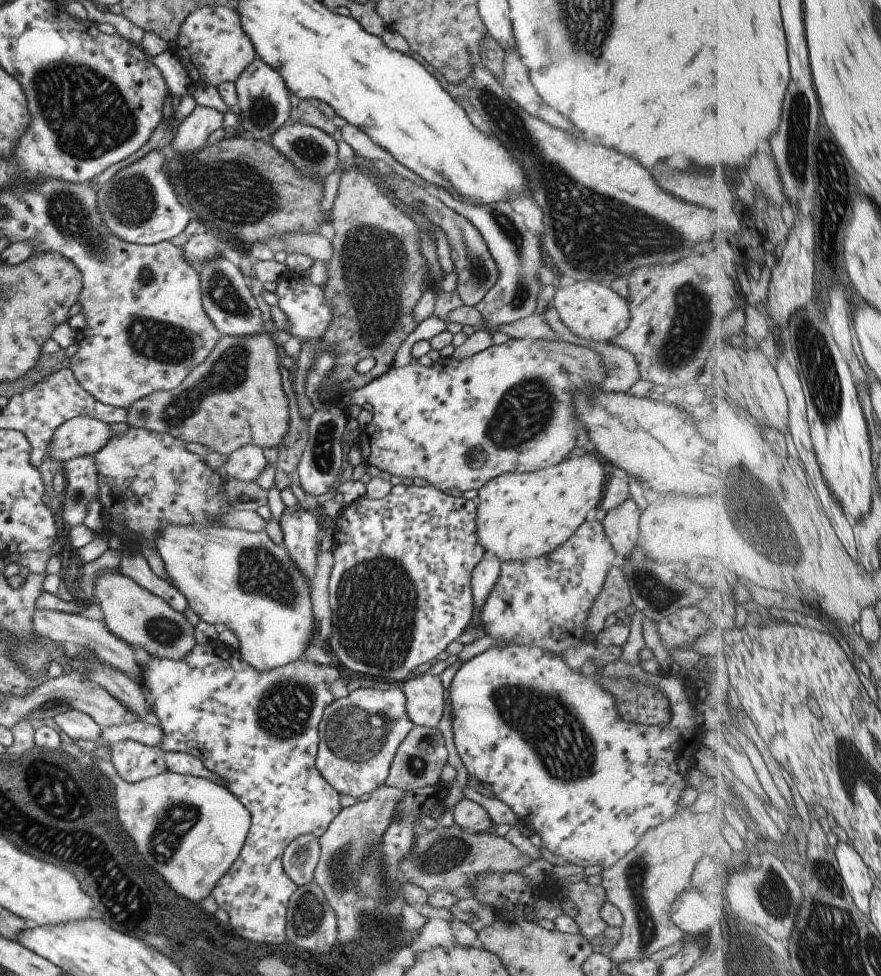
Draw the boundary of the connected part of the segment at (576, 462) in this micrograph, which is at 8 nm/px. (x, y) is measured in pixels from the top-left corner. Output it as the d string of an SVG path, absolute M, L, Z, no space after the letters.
M574 456L566 458L556 466L538 469L536 472L504 473L490 480L482 488L478 489L477 516L476 516L476 536L478 544L484 548L485 552L491 552L498 556L498 560L503 562L514 562L515 560L530 560L542 558L558 550L562 544L566 544L576 529L586 521L588 512L594 510L602 500L604 494L604 484L606 484L606 470L604 464L598 456Z

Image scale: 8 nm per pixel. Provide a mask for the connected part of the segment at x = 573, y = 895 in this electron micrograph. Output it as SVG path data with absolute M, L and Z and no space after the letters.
M583 879L582 881L574 884L569 884L566 887L568 889L568 897L577 905L579 912L574 918L577 922L578 928L580 928L580 935L591 940L593 937L602 934L607 927L607 922L600 916L600 910L602 906L608 901L606 898L606 892L604 887L600 885L589 885Z

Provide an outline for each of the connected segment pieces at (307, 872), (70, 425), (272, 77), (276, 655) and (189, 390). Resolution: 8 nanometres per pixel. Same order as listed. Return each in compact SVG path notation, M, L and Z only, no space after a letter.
M304 834L292 840L282 858L282 868L286 876L296 886L306 886L313 881L313 874L320 856L319 838L314 834Z
M79 416L58 426L50 440L47 454L62 464L72 458L92 457L112 436L113 432L108 423Z
M256 59L235 81L237 107L240 109L240 129L256 140L267 140L290 118L290 92L284 79L262 59Z
M166 524L162 526L162 530L158 530L158 536L156 536L155 548L158 554L160 554L165 572L170 580L170 584L179 590L186 600L188 600L189 608L204 622L208 624L224 624L234 632L234 636L238 637L238 652L240 656L248 663L251 664L260 672L270 672L274 668L280 668L280 666L286 666L294 660L303 657L306 649L311 646L312 637L316 624L314 622L314 616L312 615L312 600L310 582L306 580L306 576L296 568L294 561L289 558L289 553L284 545L274 543L268 536L265 530L262 532L248 532L242 529L233 529L230 527L216 528L216 526L189 524L186 526L178 526L173 524Z
M264 330L254 336L221 335L210 356L198 364L180 386L172 390L158 390L134 402L126 409L126 423L131 428L150 432L168 432L184 442L196 442L218 454L232 454L236 448L254 444L260 448L276 448L288 434L288 400L280 381L278 346Z

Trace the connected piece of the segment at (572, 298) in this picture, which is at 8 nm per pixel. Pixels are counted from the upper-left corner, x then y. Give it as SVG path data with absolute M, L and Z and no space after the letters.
M597 280L574 282L566 288L558 286L551 301L564 326L574 334L578 343L610 342L618 334L622 334L630 322L630 309L626 299Z

